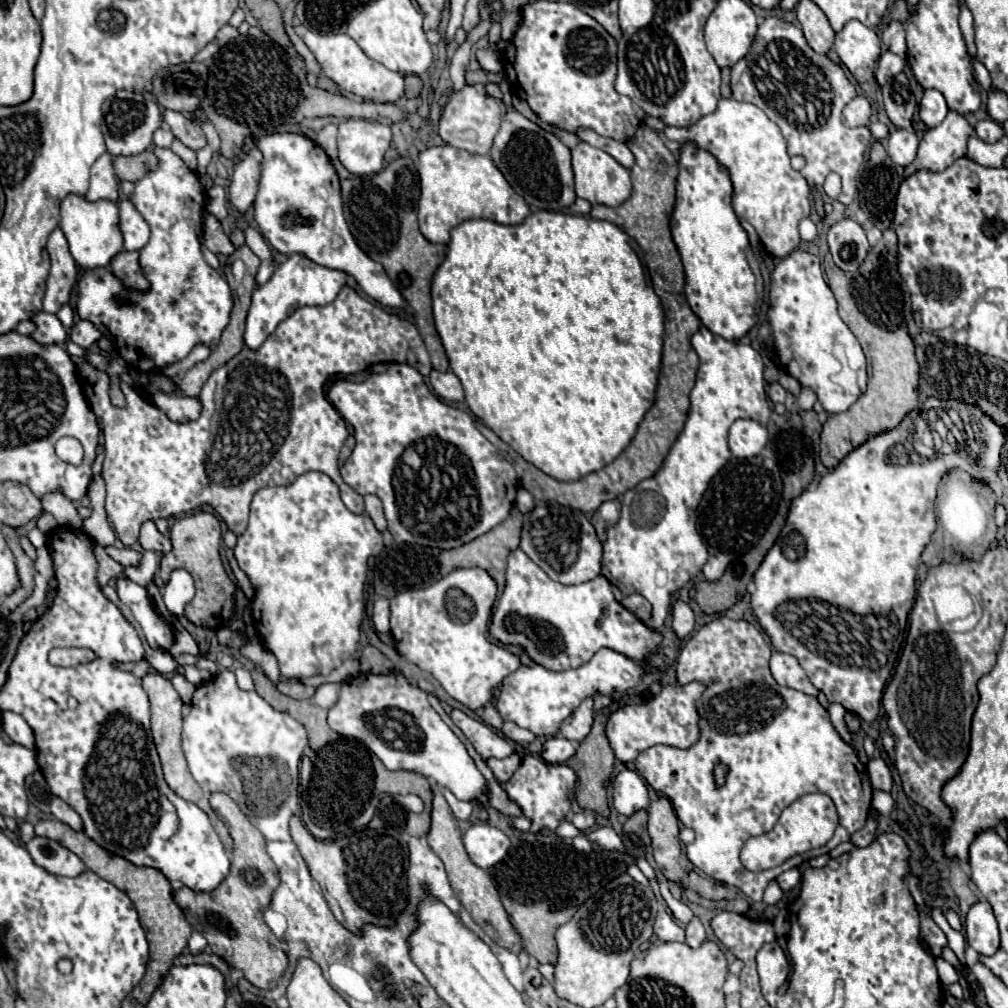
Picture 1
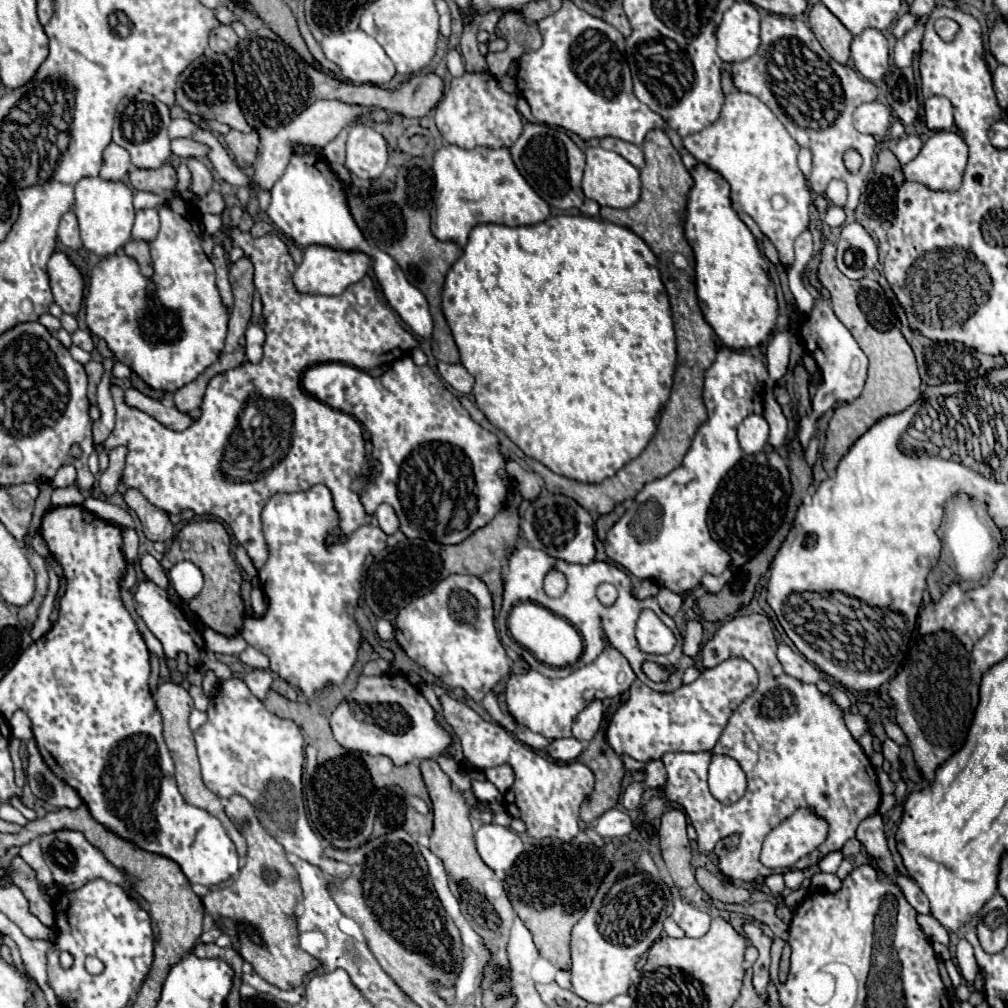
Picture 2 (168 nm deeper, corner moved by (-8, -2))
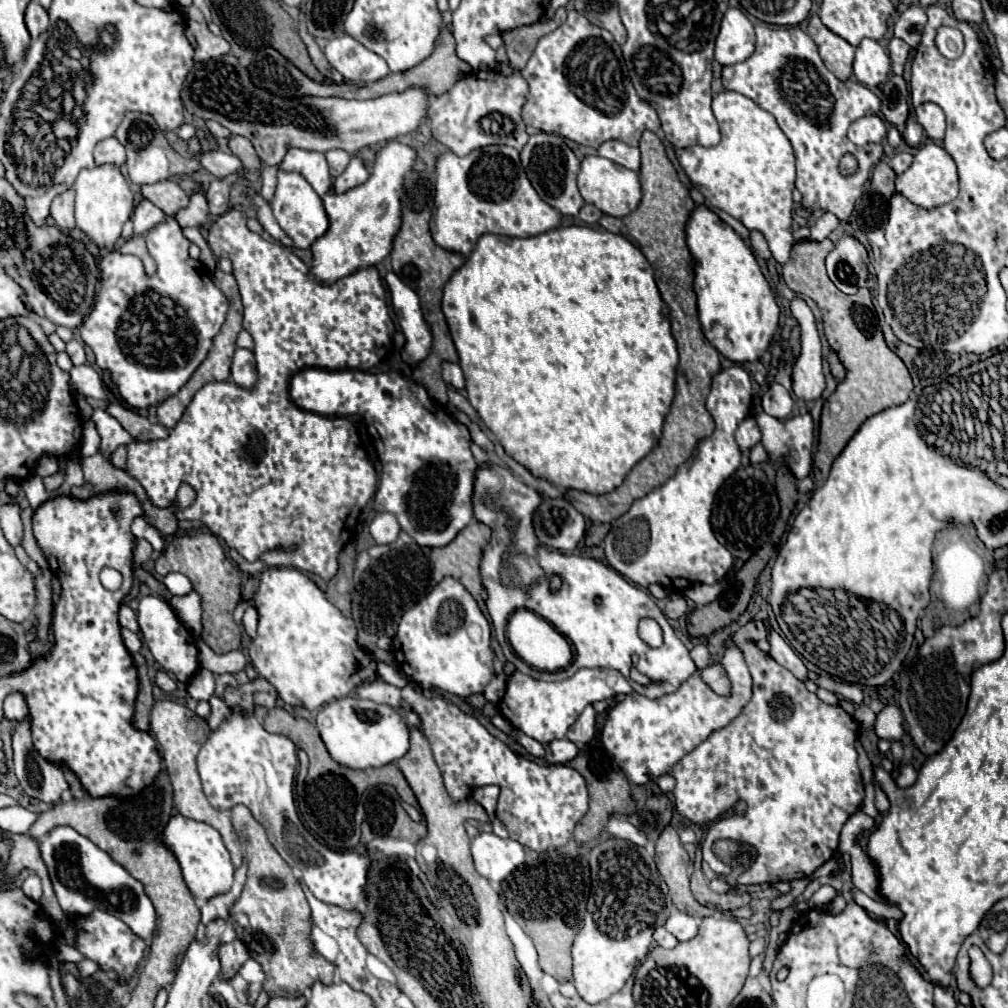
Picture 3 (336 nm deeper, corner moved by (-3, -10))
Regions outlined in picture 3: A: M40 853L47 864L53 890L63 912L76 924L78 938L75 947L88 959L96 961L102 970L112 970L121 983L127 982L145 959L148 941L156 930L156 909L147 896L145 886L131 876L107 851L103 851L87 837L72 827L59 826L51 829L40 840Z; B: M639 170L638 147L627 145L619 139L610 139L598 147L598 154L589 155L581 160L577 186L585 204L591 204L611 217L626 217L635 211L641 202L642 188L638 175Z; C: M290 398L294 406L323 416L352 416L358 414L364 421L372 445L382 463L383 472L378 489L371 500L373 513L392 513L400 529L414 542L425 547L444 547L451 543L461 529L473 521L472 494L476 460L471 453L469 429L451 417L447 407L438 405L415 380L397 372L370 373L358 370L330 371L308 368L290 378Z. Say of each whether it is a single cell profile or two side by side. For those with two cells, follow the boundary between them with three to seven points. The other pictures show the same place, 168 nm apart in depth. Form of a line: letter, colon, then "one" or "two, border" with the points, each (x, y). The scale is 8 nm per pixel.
A: two, border (74, 920), (99, 908), (120, 918), (136, 934), (147, 941)
B: two, border (598, 153), (600, 156), (605, 156), (637, 172)
C: one

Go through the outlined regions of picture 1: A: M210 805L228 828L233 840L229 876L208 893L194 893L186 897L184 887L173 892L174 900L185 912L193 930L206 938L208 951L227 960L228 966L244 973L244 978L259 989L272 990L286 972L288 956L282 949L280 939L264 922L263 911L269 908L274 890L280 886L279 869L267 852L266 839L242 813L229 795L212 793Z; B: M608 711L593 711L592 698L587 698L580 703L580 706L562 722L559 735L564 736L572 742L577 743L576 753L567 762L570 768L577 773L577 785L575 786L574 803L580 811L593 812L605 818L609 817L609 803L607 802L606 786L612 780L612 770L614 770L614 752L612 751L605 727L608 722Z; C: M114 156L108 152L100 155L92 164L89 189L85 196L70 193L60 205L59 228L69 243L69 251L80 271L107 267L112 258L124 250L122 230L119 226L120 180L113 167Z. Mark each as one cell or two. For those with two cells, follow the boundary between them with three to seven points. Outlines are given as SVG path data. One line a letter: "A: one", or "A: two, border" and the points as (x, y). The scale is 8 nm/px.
A: one
B: two, border (594, 713), (589, 731), (577, 744)
C: two, border (85, 196), (92, 200), (107, 198), (118, 202)

